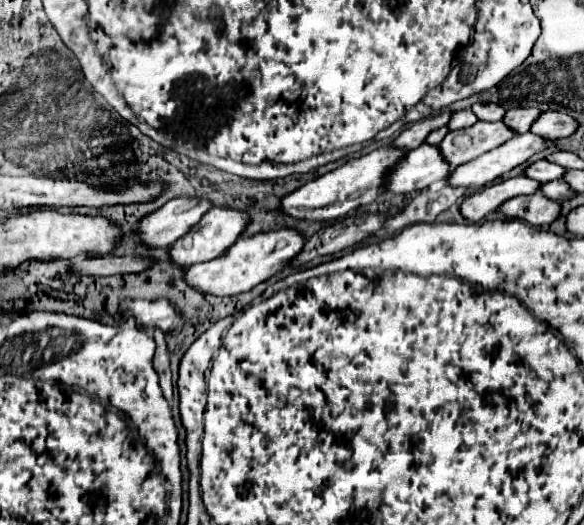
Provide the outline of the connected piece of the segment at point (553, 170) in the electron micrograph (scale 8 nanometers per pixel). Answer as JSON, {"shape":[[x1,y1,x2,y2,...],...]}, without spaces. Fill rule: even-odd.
{"shape":[[541,159,541,161,535,161,533,165,527,167,525,175,539,181,539,183,549,183,549,181,555,181,555,179,561,179,563,175,567,173,567,169,563,169,561,165,555,165,555,163,549,163,547,159]]}

